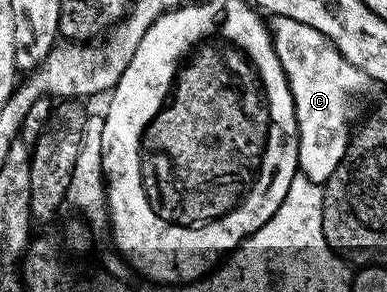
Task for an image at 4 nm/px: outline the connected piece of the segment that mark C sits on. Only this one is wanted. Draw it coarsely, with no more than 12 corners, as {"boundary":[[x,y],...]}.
{"boundary":[[271,16],[301,176],[346,157],[368,78],[316,27]]}

